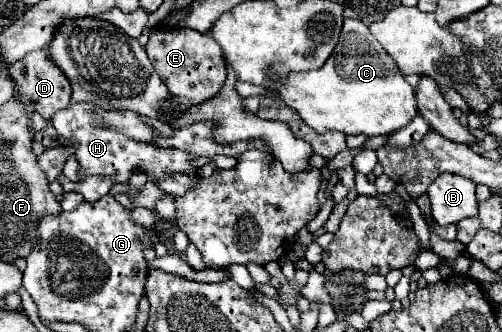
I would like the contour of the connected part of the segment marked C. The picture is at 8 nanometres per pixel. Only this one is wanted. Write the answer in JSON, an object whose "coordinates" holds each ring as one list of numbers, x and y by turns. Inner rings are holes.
{"coordinates":[[345,19,341,37,337,47,333,49,333,55,327,59,327,63,317,71,307,73,293,73,289,75,287,83,275,91,287,107,293,107,303,121,313,127,315,131,341,131,345,135,387,135,391,131,397,131,401,127,407,127,413,117,417,115,417,103,415,103,415,91,405,81,405,77,397,71,391,55,373,39,369,33,369,27,363,25,357,19]]}

